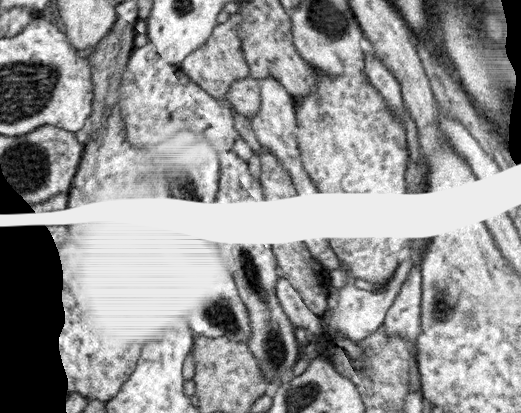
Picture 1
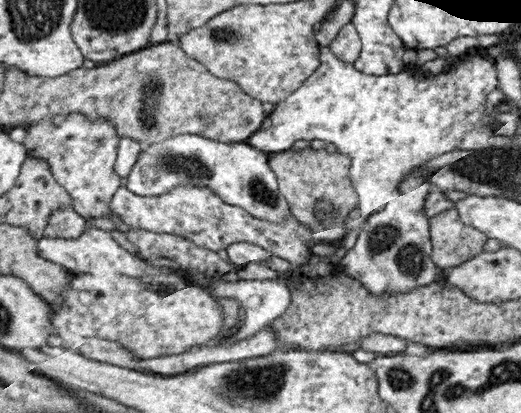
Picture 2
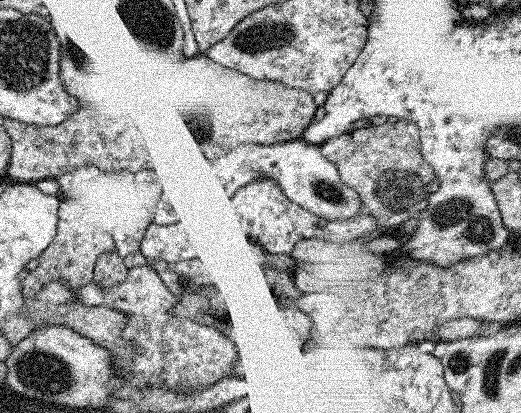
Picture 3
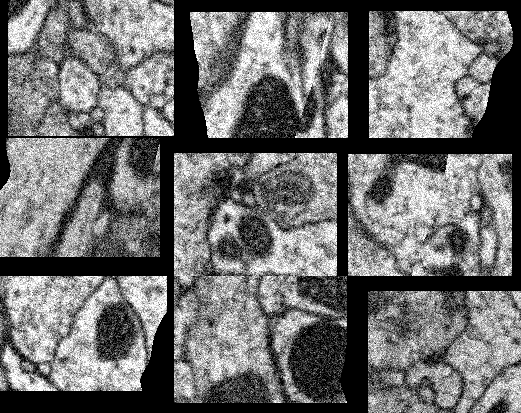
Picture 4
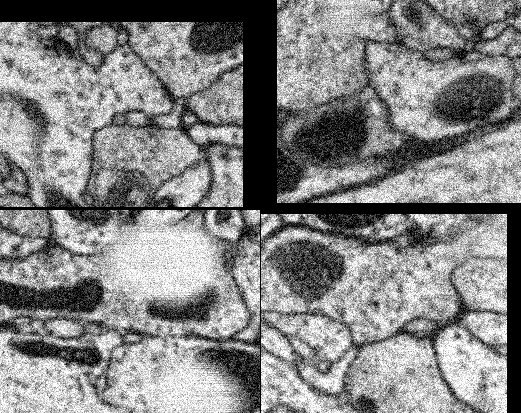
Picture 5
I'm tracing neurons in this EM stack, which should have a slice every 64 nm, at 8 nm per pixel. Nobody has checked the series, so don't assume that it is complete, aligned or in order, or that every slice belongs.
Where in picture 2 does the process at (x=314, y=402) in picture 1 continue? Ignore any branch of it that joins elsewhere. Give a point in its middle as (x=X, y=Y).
(x=388, y=125)

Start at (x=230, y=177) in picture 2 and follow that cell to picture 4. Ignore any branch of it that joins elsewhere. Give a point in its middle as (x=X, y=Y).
(x=508, y=396)

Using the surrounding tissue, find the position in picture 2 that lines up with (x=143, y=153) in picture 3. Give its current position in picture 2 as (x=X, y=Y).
(x=130, y=120)

